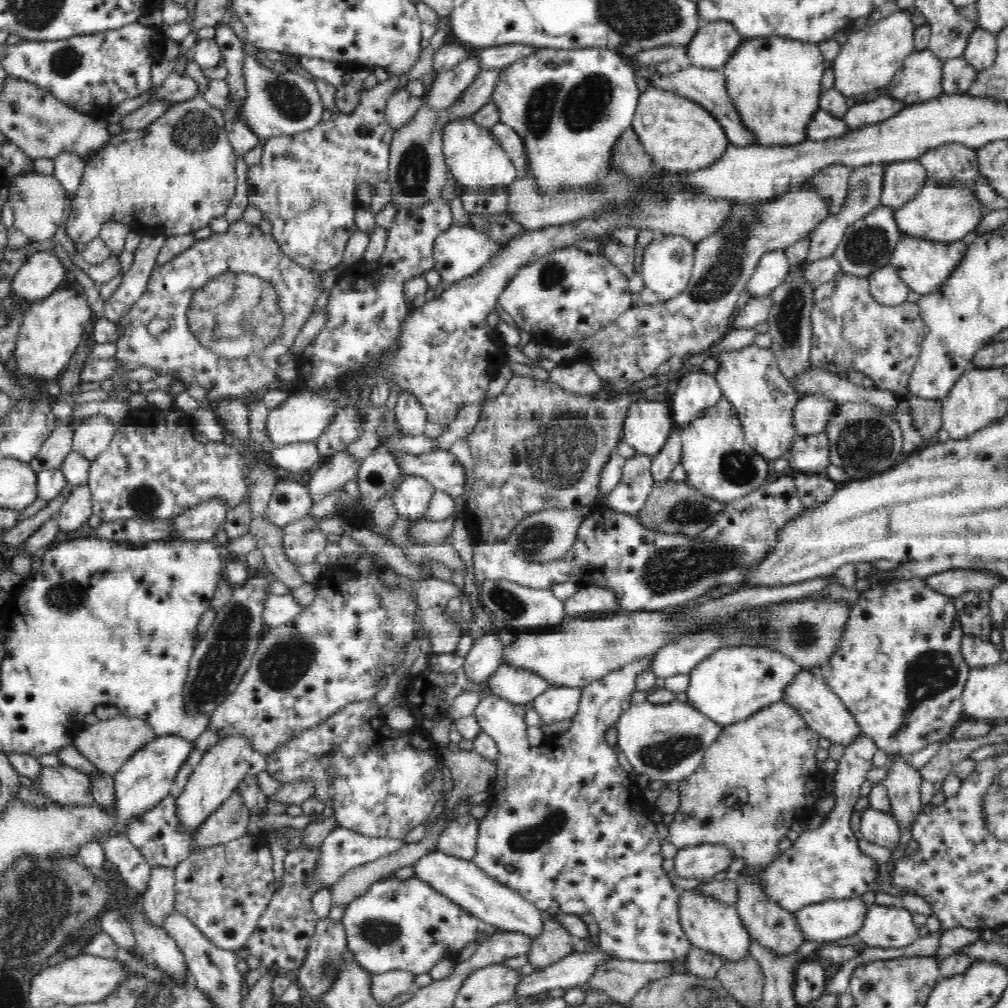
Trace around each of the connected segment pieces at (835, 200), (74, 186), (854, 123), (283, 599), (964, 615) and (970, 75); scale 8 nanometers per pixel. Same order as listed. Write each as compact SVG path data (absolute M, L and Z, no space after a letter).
M834 164L818 171L809 181L822 199L830 200L830 216L840 215L846 203L851 172L852 168L844 164Z
M60 152L53 160L55 165L53 176L62 184L65 192L70 197L74 197L82 183L82 176L87 161L71 152Z
M882 95L876 100L864 101L850 107L844 114L844 122L849 129L874 124L886 120L904 108L902 101L894 100L890 95Z
M291 594L268 595L264 601L263 621L266 627L281 627L296 620L303 611Z
M980 600L976 604L967 604L959 612L959 621L962 623L963 633L980 637L983 642L990 642L990 631L995 628L995 624L988 602Z
M964 57L949 58L943 62L942 88L944 93L966 93L974 84L977 71Z

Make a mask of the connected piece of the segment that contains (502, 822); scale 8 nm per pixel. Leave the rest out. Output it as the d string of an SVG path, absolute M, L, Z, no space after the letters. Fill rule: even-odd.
M654 654L648 655L642 659L630 662L609 674L606 677L600 678L598 681L590 682L590 685L581 688L582 696L580 698L580 706L578 706L578 714L572 719L572 725L565 734L559 734L556 736L556 746L552 748L550 744L548 746L532 746L527 739L527 728L525 722L526 707L518 704L511 704L510 701L495 696L493 692L485 691L483 699L479 702L477 710L473 716L479 721L482 731L494 741L496 741L499 753L497 756L497 773L496 777L491 782L488 788L487 794L489 799L486 801L488 811L482 820L479 821L479 829L477 836L477 847L472 862L482 869L482 872L490 875L494 880L508 886L512 890L520 893L520 896L525 897L526 901L536 905L538 909L544 912L547 916L556 916L557 914L574 914L582 916L583 914L592 914L596 924L600 927L600 933L597 935L600 949L604 952L619 958L620 960L631 960L638 962L662 962L662 961L674 961L680 960L680 958L686 956L689 953L688 945L689 939L684 936L682 931L682 924L680 921L680 889L674 887L672 879L668 877L668 873L664 871L662 862L662 843L660 843L660 836L658 835L658 828L656 823L652 820L646 822L646 816L642 812L642 807L637 803L632 804L632 790L635 788L635 784L631 782L629 769L626 769L617 758L614 746L608 745L605 734L610 728L615 727L616 723L620 720L624 714L624 710L628 710L632 706L631 698L632 694L636 692L636 678L647 672L652 672L652 660L654 660ZM513 864L514 870L507 871L506 865Z

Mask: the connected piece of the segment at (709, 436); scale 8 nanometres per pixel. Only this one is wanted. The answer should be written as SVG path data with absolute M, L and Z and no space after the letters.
M722 397L714 406L706 409L701 417L695 418L690 424L681 427L680 431L683 451L680 464L686 471L687 483L707 497L723 503L732 502L767 483L766 478L770 472L768 461L764 457L758 456L746 442L736 410L727 398Z

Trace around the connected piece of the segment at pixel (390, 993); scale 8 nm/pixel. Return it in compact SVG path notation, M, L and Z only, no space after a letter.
M389 970L371 974L371 977L372 995L378 1006L403 992L416 988L416 975L408 970Z

